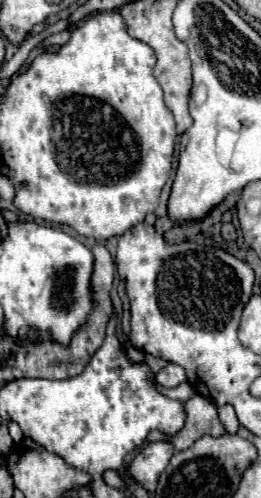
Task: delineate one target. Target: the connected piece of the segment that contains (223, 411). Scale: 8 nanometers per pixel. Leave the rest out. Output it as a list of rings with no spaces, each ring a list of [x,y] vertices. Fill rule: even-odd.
[[[224,405],[224,407],[218,409],[218,413],[220,413],[220,421],[222,421],[226,433],[236,433],[240,423],[238,423],[238,417],[234,413],[234,407],[232,405]]]

